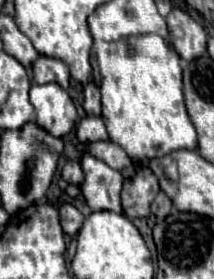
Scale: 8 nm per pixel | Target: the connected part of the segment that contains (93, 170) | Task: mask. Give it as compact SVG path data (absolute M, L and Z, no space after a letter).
M84 155L82 157L82 169L86 175L86 181L82 183L82 193L86 197L86 203L92 211L114 211L122 213L122 201L120 191L124 177L120 171L114 171L104 161Z

